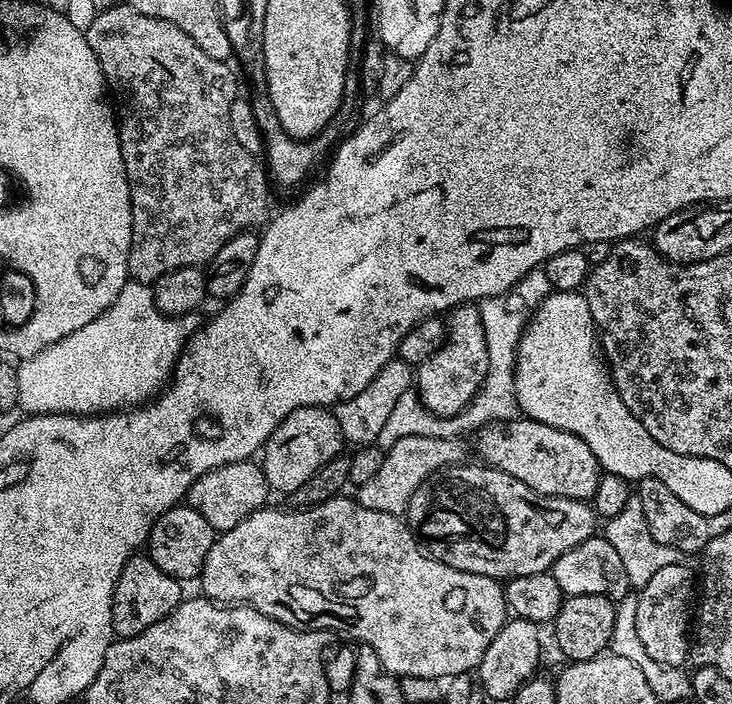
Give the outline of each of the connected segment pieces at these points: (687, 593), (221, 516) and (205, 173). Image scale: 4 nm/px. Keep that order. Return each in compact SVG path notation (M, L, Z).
M681 562L674 566L666 566L646 582L644 588L639 589L636 596L636 629L646 648L646 654L654 658L654 662L666 662L667 664L683 665L690 656L690 613L694 608L694 572Z
M247 459L211 468L194 482L194 486L190 486L186 497L187 507L198 510L198 514L202 514L202 518L210 522L213 533L234 530L238 522L242 522L251 512L257 512L269 503L270 489L266 474L259 463L252 463L256 462Z
M116 2L109 8L99 9L86 31L86 35L90 42L90 50L94 50L94 58L98 58L100 68L104 72L104 78L111 95L114 96L120 92L120 96L114 100L114 104L118 109L122 162L126 170L128 189L132 199L132 241L128 255L129 277L141 280L143 284L151 285L152 281L162 278L162 274L175 268L182 266L198 268L207 265L219 256L226 246L226 242L230 238L234 238L234 234L255 229L257 227L255 224L261 223L260 225L263 225L270 216L270 211L268 212L269 177L266 175L261 161L255 156L246 154L246 150L242 150L242 145L235 140L234 130L230 130L230 106L238 99L236 76L232 73L231 63L218 58L210 58L210 54L206 54L206 50L202 50L202 46L198 46L194 42L194 38L190 38L190 34L178 30L178 26L174 26L174 22L166 22L162 18L142 14L138 10L128 8L123 2Z

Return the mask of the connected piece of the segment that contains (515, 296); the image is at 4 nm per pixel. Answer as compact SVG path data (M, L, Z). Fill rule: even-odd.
M538 267L530 274L523 276L514 286L510 286L510 290L506 290L502 294L494 294L477 303L479 317L482 318L482 330L486 334L488 373L484 379L484 385L480 387L475 398L454 418L458 431L470 431L469 433L471 433L473 430L478 430L483 424L491 424L494 420L510 420L517 415L516 351L524 329L528 327L531 313L551 291L553 291L553 287L550 278L546 278L543 267ZM515 300L524 300L525 308L517 310L516 320L512 317L512 311L516 308Z

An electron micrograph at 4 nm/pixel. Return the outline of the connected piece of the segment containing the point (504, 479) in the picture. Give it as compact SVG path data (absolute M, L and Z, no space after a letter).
M468 463L440 469L436 500L417 494L408 503L406 520L413 533L446 566L493 578L547 572L566 550L586 542L597 531L598 516L591 503L538 494L502 470Z

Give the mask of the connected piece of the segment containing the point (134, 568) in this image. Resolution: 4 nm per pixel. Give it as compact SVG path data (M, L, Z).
M137 554L126 562L112 595L112 631L119 639L125 640L134 634L142 634L154 622L166 618L179 606L182 593L181 581L166 574L147 555Z

